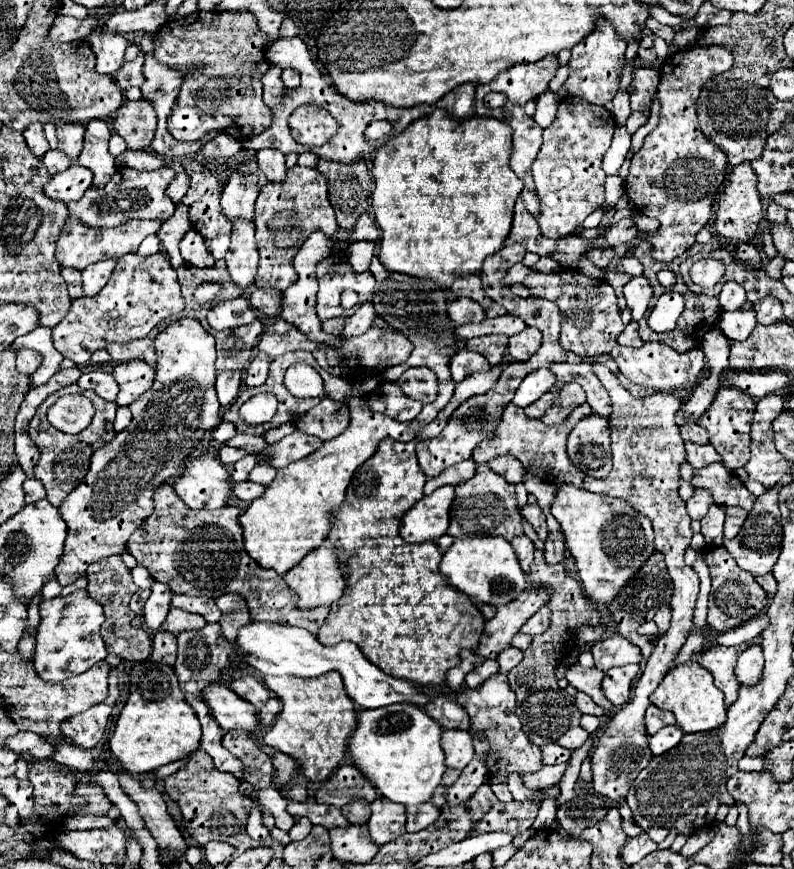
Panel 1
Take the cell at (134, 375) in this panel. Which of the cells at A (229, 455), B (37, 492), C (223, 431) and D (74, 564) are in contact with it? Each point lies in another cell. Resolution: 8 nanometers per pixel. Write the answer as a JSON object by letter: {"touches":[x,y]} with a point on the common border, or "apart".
{"A":"apart","B":"apart","C":"apart","D":{"touches":[145,390]}}

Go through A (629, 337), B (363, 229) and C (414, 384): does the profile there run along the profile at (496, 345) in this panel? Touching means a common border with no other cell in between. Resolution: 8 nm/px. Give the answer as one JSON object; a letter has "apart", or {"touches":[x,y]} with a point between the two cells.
{"A":"apart","B":"apart","C":"apart"}

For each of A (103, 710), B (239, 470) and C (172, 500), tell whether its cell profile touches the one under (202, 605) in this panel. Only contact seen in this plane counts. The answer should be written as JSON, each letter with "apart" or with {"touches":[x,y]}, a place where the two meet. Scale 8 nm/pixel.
{"A":"apart","B":"apart","C":{"touches":[195,595]}}

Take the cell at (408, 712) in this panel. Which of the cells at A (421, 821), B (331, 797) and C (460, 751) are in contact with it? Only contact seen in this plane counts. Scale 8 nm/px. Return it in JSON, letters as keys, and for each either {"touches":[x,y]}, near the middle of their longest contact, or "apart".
{"A":{"touches":[418,804]},"B":{"touches":[367,779]},"C":{"touches":[443,750]}}

